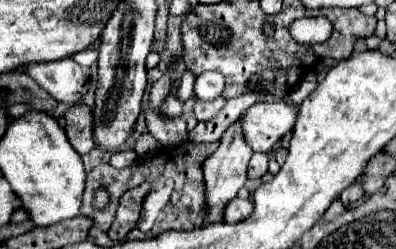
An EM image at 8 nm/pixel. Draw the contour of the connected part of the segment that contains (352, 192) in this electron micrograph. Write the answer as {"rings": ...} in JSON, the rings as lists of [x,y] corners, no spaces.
{"rings":[[[353,183],[353,187],[347,187],[347,189],[339,195],[339,199],[341,199],[341,203],[343,203],[345,207],[351,207],[351,205],[357,203],[361,197],[363,197],[363,189],[361,189],[359,183]]]}

